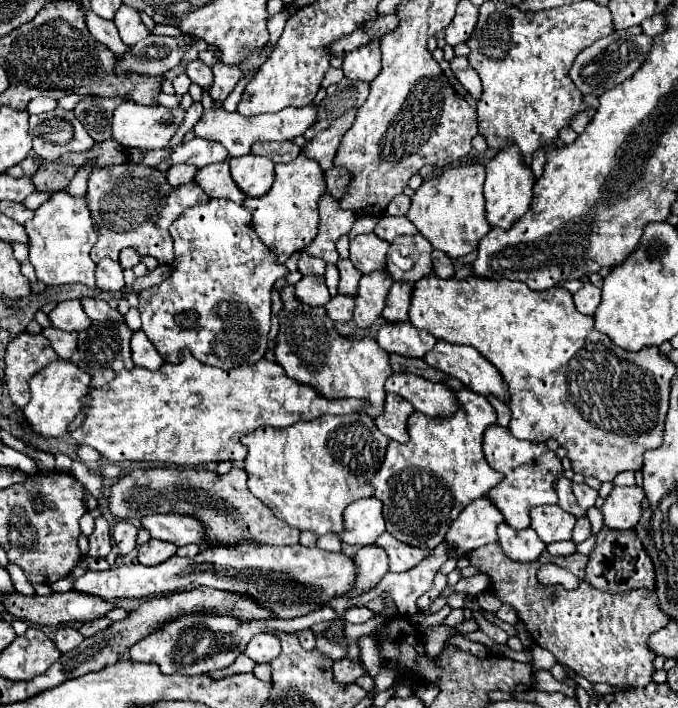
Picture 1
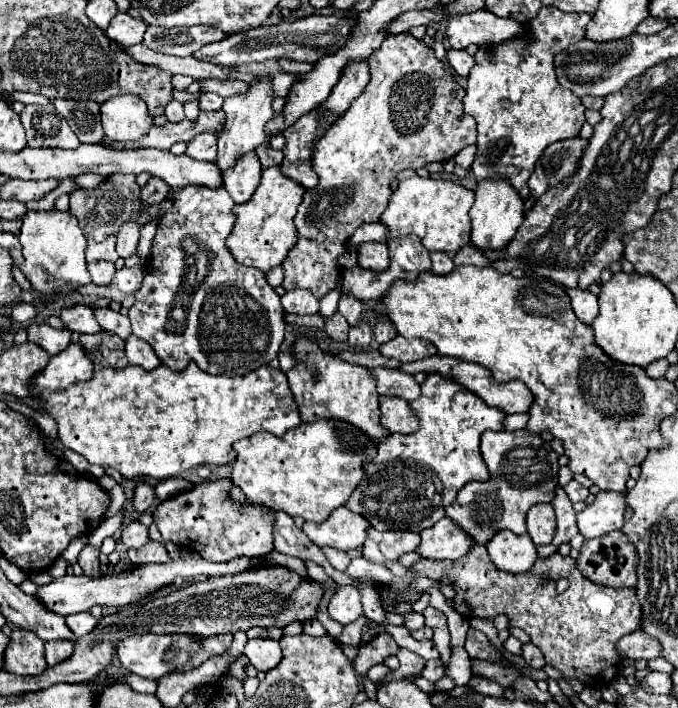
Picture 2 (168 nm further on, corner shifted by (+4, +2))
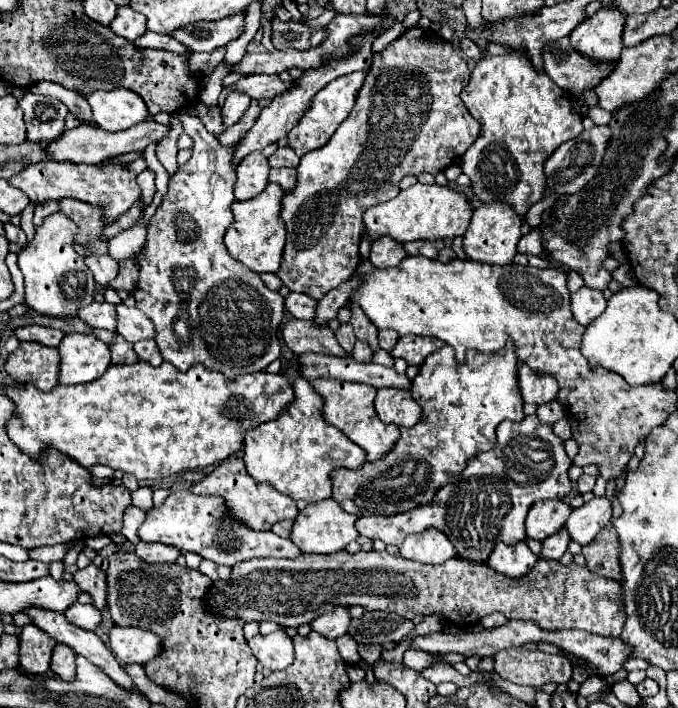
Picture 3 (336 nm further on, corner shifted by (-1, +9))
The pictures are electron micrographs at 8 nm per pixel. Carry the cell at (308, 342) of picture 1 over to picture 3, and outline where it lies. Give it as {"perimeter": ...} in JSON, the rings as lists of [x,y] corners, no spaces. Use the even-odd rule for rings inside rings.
{"perimeter":[[[317,378],[311,384],[315,390],[319,390],[319,394],[325,400],[325,406],[323,406],[325,420],[331,426],[339,428],[357,446],[361,446],[367,452],[367,462],[377,462],[379,458],[383,458],[387,452],[393,450],[395,442],[399,440],[399,428],[395,424],[385,424],[377,418],[377,412],[373,408],[373,398],[375,398],[377,390],[373,386],[327,380],[327,378]]]}

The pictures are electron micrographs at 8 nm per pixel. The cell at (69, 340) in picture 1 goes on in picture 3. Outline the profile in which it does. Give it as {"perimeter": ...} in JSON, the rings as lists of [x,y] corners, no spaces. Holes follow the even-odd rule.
{"perimeter":[[[23,326],[23,328],[15,328],[13,330],[17,340],[29,340],[29,342],[39,342],[43,346],[59,346],[63,332],[55,330],[55,328],[47,328],[47,326]]]}

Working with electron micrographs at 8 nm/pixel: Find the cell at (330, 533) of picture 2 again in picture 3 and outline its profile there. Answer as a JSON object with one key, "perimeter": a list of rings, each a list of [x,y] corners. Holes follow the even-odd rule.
{"perimeter":[[[323,500],[323,502],[315,502],[315,504],[307,504],[293,528],[291,528],[291,542],[295,542],[295,546],[301,550],[301,552],[309,552],[309,554],[333,554],[333,552],[339,552],[343,550],[349,542],[357,540],[359,532],[355,528],[355,520],[357,516],[353,514],[347,514],[343,512],[343,508],[335,502],[335,500]]]}

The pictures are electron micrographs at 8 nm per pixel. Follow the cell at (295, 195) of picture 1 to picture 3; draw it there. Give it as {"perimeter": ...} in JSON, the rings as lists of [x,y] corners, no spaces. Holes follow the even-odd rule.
{"perimeter":[[[269,182],[267,188],[251,198],[251,200],[235,200],[231,204],[235,222],[227,228],[225,232],[225,248],[227,252],[239,260],[241,264],[245,264],[249,270],[263,274],[263,272],[277,272],[279,264],[281,264],[281,256],[283,256],[283,246],[285,246],[285,224],[281,222],[281,198],[283,198],[283,190]]]}

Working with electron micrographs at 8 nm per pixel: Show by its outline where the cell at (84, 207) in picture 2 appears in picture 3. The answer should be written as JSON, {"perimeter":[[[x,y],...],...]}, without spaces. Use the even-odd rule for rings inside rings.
{"perimeter":[[[61,198],[59,212],[75,222],[75,226],[77,226],[75,242],[87,246],[95,256],[107,254],[107,240],[99,238],[99,234],[103,230],[101,208],[89,206],[85,202],[79,202],[73,198]]]}

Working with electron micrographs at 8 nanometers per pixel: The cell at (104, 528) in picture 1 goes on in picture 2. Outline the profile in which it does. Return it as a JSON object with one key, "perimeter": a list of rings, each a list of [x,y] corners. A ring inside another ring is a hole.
{"perimeter":[[[86,545],[86,547],[80,551],[78,563],[80,563],[80,567],[84,569],[84,575],[88,575],[88,577],[100,575],[100,561],[98,561],[98,557],[100,557],[100,549],[94,547],[94,545]]]}

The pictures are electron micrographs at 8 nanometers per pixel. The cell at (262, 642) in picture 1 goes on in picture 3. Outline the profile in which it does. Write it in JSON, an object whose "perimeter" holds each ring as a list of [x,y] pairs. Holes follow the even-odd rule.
{"perimeter":[[[281,630],[271,632],[267,636],[257,634],[249,640],[249,646],[255,658],[269,670],[285,670],[291,664],[291,660],[295,660],[293,642]]]}

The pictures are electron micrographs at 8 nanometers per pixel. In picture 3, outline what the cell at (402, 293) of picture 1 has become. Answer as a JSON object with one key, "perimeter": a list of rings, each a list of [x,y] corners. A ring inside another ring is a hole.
{"perimeter":[[[381,330],[379,332],[379,346],[385,350],[385,352],[391,352],[395,342],[397,342],[399,334],[395,334],[395,330]]]}

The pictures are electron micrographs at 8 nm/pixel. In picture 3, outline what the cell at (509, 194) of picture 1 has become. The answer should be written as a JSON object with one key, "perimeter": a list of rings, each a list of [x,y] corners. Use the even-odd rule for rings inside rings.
{"perimeter":[[[483,204],[473,212],[471,226],[463,236],[463,250],[469,260],[491,264],[491,266],[505,266],[511,264],[517,254],[517,242],[521,238],[521,218],[515,210],[507,204]]]}

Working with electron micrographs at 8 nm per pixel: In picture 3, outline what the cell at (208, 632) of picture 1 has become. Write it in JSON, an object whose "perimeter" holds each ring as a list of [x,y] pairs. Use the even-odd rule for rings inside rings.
{"perimeter":[[[113,626],[109,630],[109,648],[123,664],[145,664],[161,652],[161,638],[149,630]]]}

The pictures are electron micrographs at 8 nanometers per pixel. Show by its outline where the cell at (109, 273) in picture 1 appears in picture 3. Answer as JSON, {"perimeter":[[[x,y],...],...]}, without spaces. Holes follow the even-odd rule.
{"perimeter":[[[89,256],[85,258],[85,266],[91,270],[93,278],[97,284],[107,286],[115,276],[117,276],[117,260],[113,260],[111,256]]]}

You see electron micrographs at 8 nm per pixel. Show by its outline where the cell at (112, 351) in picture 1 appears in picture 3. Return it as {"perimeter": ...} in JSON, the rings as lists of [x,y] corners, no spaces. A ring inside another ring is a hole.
{"perimeter":[[[117,336],[109,348],[111,348],[111,362],[113,364],[135,364],[135,362],[139,362],[139,358],[133,350],[133,344],[127,342],[123,336]]]}

